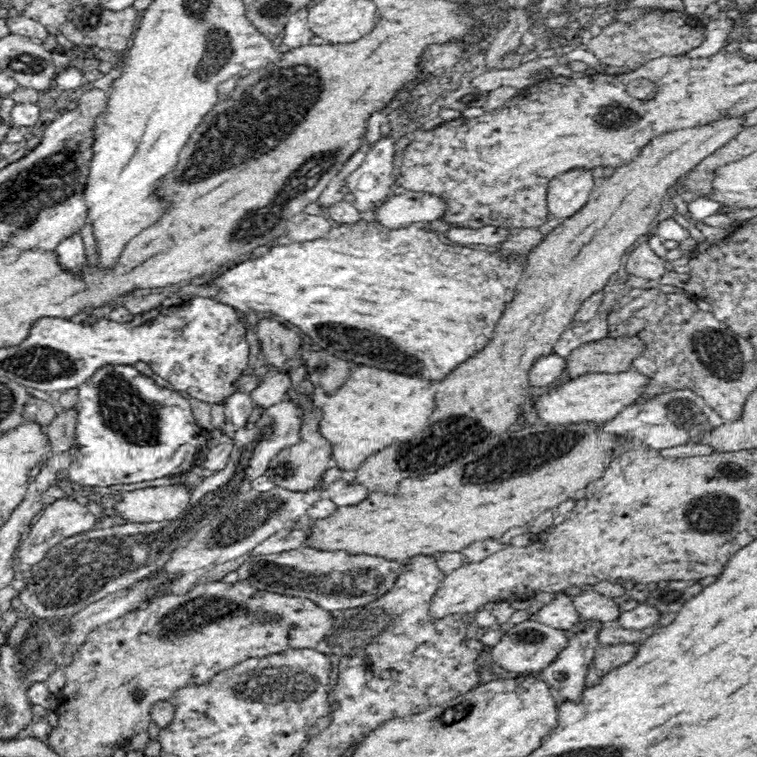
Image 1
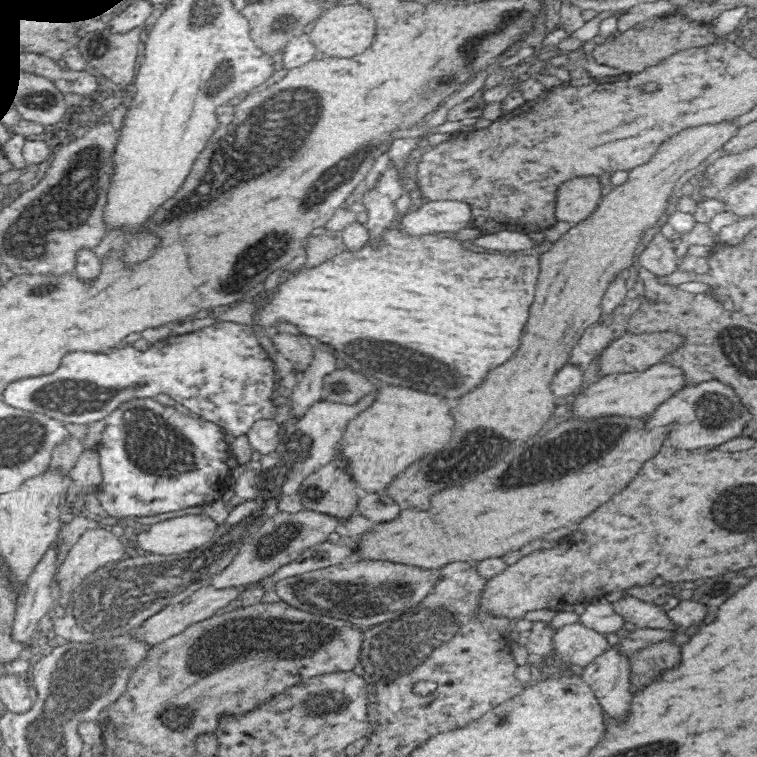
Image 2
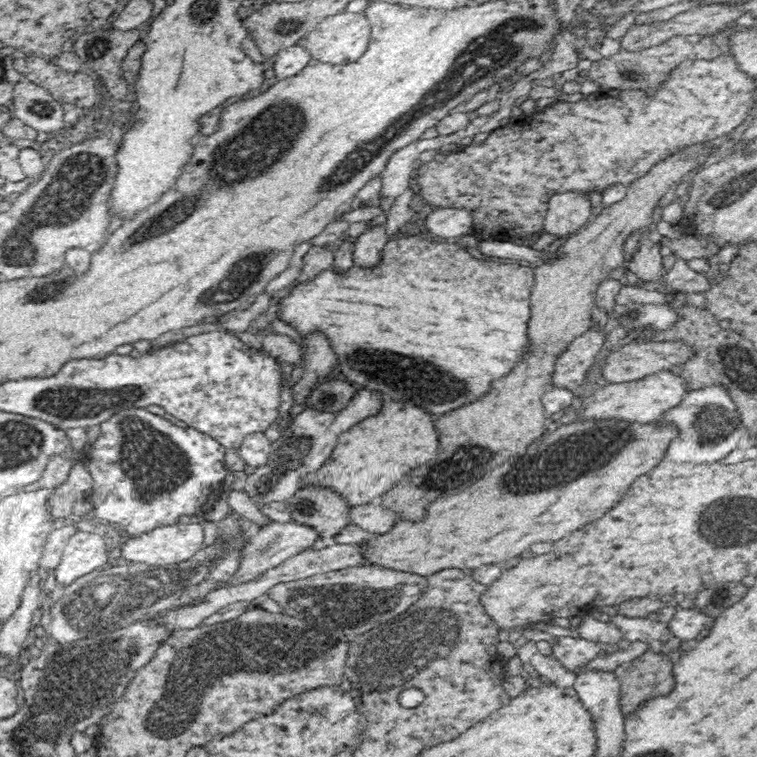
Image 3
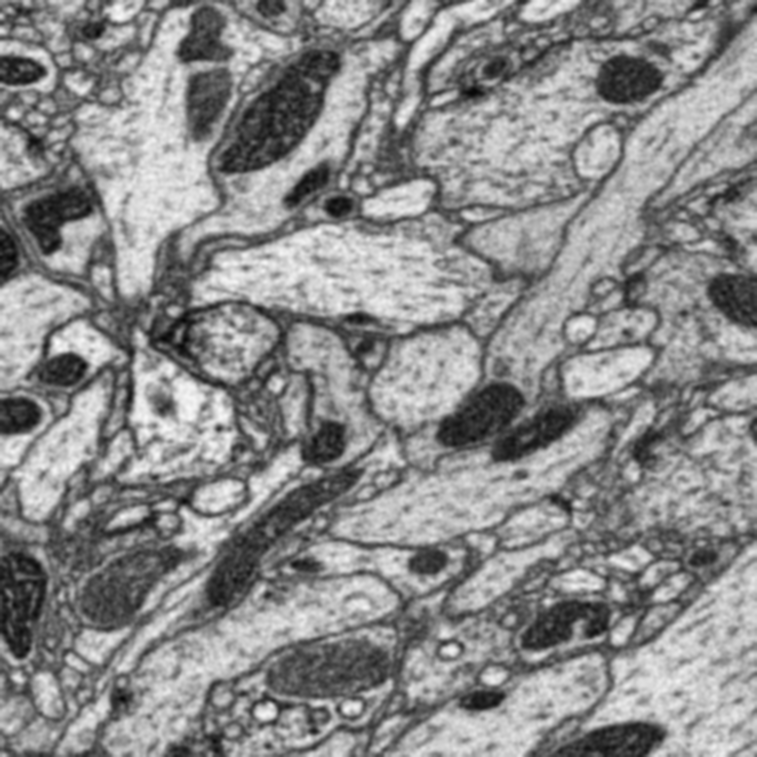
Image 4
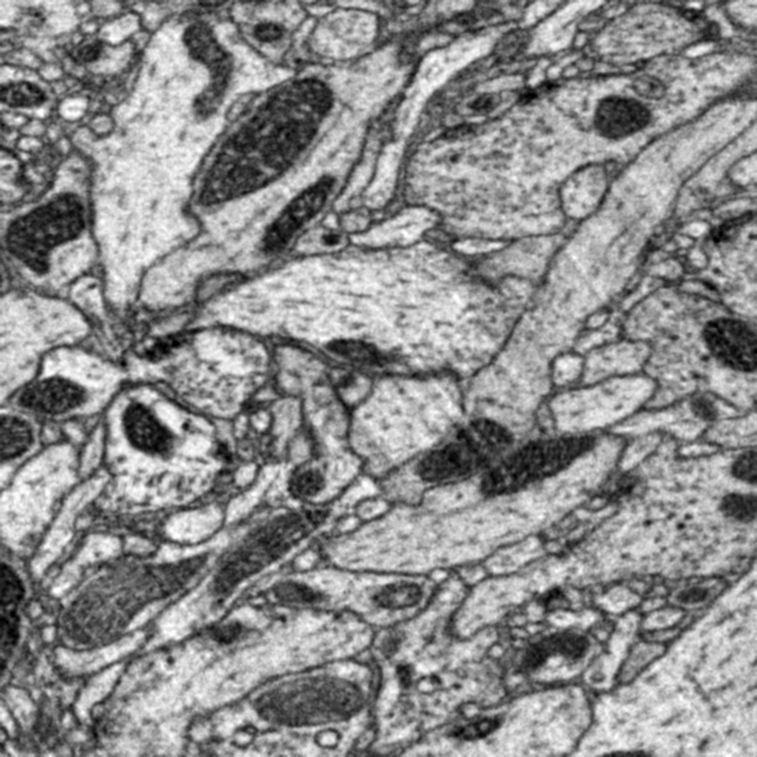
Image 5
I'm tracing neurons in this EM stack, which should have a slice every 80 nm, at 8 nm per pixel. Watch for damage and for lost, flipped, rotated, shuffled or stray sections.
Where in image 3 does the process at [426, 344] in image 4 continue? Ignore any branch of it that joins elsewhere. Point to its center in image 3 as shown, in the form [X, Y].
[371, 457]

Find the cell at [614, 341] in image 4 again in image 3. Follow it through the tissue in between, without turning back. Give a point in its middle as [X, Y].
[632, 362]

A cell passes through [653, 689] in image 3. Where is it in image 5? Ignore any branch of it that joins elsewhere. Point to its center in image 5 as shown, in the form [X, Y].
[641, 655]

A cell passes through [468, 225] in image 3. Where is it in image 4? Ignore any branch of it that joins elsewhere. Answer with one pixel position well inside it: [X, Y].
[414, 198]

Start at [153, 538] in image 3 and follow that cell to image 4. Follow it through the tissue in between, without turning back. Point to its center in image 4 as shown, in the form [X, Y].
[225, 494]

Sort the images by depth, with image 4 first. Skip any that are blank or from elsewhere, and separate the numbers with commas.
4, 5, 1, 2, 3

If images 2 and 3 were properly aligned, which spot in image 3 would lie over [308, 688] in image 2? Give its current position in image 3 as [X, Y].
[295, 696]

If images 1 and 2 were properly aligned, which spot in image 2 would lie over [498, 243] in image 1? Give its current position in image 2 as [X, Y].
[513, 250]

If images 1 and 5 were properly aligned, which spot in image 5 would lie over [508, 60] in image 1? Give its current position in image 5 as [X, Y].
[512, 66]

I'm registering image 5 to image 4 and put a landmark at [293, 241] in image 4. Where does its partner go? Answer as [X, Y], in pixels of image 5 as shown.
[280, 270]

